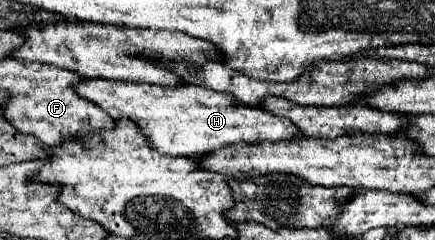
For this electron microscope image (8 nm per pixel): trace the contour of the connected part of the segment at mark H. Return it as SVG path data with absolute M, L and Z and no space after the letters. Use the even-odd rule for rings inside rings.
M79 80L73 88L81 98L103 108L111 118L115 118L115 112L125 114L131 122L135 122L153 150L169 156L199 158L229 144L255 144L263 140L279 142L299 136L287 118L273 116L257 106L241 106L231 98L229 92L215 92L211 88L187 82L177 86L161 86L123 80Z

